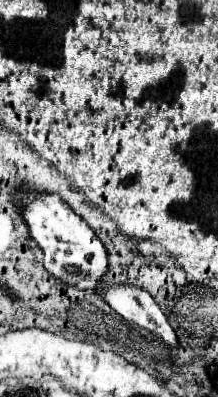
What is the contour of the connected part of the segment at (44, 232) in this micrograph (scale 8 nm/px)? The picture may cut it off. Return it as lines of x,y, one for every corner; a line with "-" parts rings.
23,194
19,202
23,206
23,218
29,226
29,234
45,254
45,270
65,286
95,290
109,272
109,254
93,230
57,194
43,194
37,198

